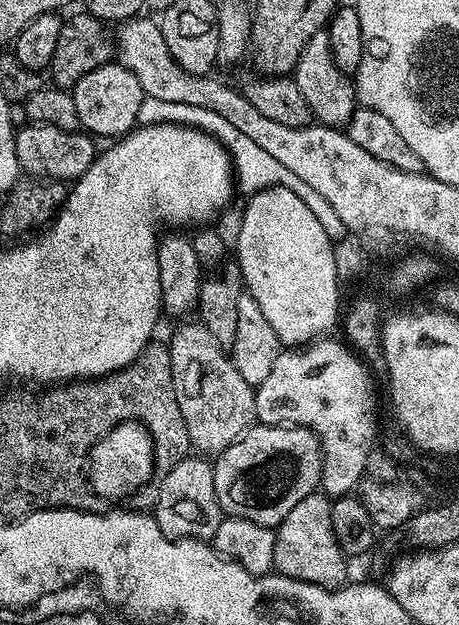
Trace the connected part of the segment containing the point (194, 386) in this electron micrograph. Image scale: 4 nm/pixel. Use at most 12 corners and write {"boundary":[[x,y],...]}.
{"boundary":[[198,320],[169,340],[191,449],[255,421],[255,389]]}

